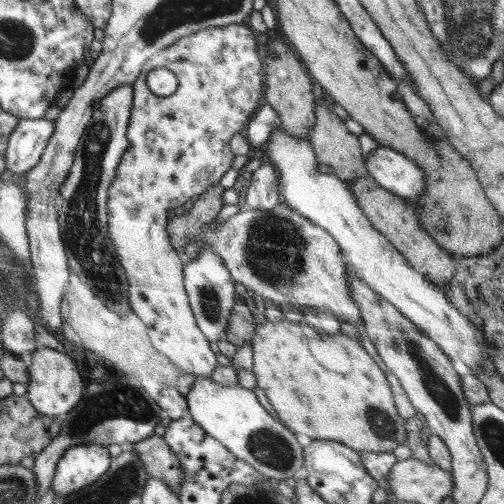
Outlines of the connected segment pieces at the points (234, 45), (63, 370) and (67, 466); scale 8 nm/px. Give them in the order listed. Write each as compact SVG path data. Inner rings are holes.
M242 23L218 28L206 28L190 34L190 36L180 38L180 41L176 41L174 45L168 46L167 49L159 50L147 63L140 78L134 84L134 108L131 110L130 126L128 128L130 146L127 155L124 156L124 166L120 166L120 182L116 182L116 190L112 190L112 238L116 238L116 246L120 246L120 265L124 267L124 275L128 279L128 300L131 310L145 324L152 346L156 348L157 352L160 352L172 363L176 364L178 368L181 368L184 373L193 374L196 377L210 376L212 374L212 370L216 369L216 354L210 350L208 338L196 326L196 320L194 320L192 310L188 306L188 298L186 298L186 292L184 292L184 286L182 286L182 262L176 256L176 250L170 246L171 240L168 240L168 234L166 234L166 228L164 228L166 226L166 210L182 206L192 196L206 193L206 188L218 183L218 180L222 178L222 174L226 170L230 170L230 166L228 166L228 158L230 158L230 164L232 164L232 152L230 152L229 148L230 140L236 132L245 132L244 126L246 126L248 118L252 116L252 112L258 108L260 96L262 96L262 64L260 64L258 54L256 54L256 40L254 40L252 32L246 28L246 24ZM154 68L167 68L176 75L178 88L176 88L176 92L172 96L156 96L149 90L146 76Z
M41 345L32 353L33 362L28 367L30 380L27 384L27 397L32 402L32 406L40 411L40 414L65 417L66 412L70 412L80 402L82 390L84 390L84 382L74 362L66 354Z
M100 443L76 445L66 450L58 460L52 478L54 498L68 495L99 480L111 466L108 446Z

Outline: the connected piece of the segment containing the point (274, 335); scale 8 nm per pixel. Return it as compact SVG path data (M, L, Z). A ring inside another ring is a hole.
M283 318L279 322L267 320L256 325L251 345L258 388L264 390L284 426L309 440L338 441L357 451L392 452L406 441L406 420L402 420L394 408L392 392L384 374L358 341L350 340L341 332L334 336L320 332L303 321ZM332 344L338 352L330 354L330 348L326 350L326 346ZM322 356L334 356L332 362L348 360L350 366L354 366L352 376L328 370L318 362Z

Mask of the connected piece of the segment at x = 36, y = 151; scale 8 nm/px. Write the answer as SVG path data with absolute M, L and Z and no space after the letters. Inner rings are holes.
M38 119L21 120L10 133L6 150L6 168L12 174L24 176L42 159L47 143L54 134L55 122Z

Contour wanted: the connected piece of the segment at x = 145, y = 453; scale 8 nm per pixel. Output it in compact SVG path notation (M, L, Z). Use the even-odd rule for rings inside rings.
M154 434L132 443L130 447L140 455L142 462L148 462L148 470L152 470L151 478L166 482L176 494L180 493L186 471L180 467L178 455L163 437Z

